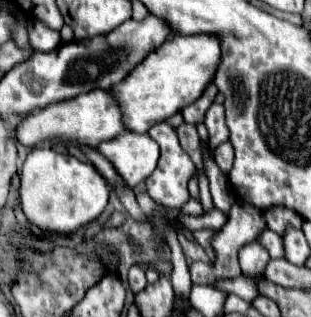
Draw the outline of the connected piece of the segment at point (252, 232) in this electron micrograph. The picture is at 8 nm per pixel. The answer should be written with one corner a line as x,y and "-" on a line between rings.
237,200
229,212
229,220
227,224
217,232
217,236
213,238
213,248
215,248
215,262
193,262
189,266
189,272
191,272
191,282
193,284
215,284
219,280
227,280
227,278
237,278
241,276
241,268
239,268
239,262
237,262
237,252
241,246
245,246
247,242
253,242
257,238
257,234
265,228
265,218
261,214
261,210
249,206
247,202
241,202

